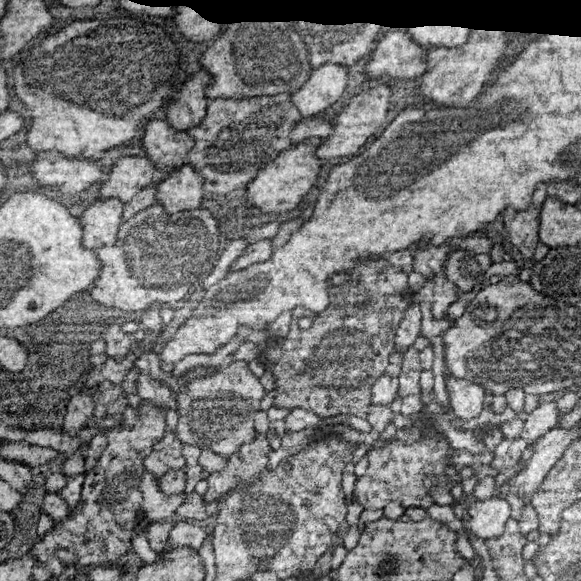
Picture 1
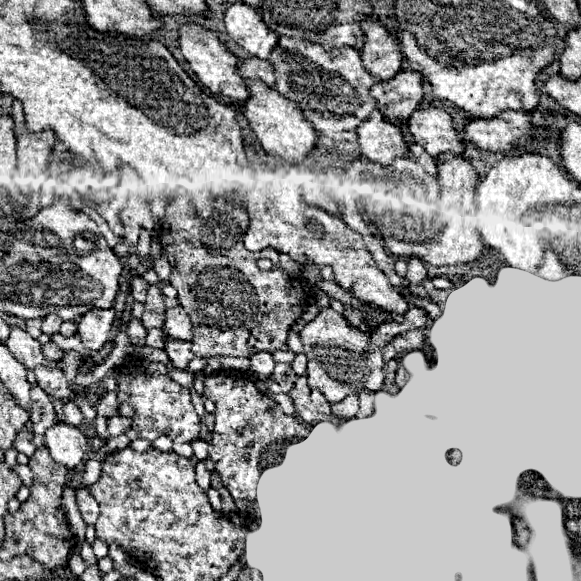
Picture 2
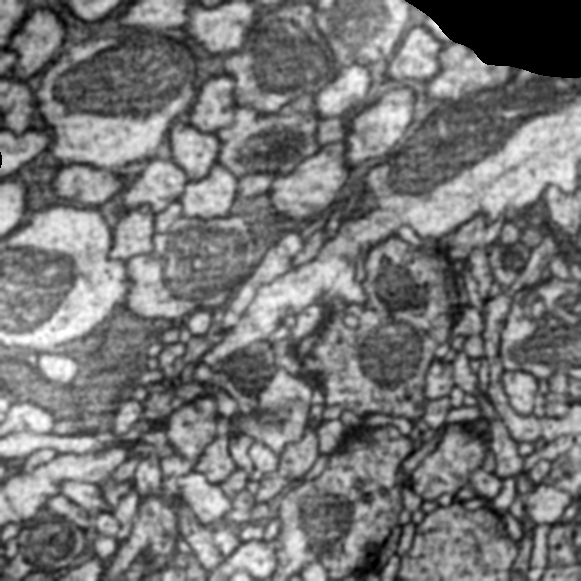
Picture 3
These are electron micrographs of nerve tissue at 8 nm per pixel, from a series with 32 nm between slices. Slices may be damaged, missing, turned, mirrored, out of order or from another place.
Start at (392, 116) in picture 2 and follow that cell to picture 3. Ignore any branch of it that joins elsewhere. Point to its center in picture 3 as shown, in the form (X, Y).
(193, 152)

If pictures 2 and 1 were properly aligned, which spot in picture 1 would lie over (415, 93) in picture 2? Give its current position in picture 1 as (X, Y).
(147, 141)

